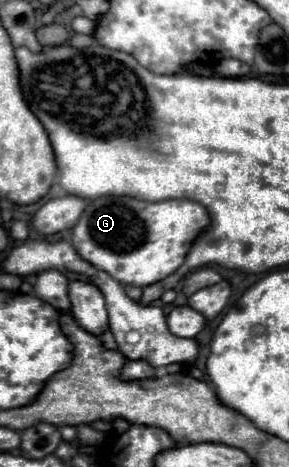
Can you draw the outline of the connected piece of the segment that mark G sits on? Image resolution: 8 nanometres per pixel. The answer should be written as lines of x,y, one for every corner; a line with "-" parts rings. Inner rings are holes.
96,198
72,228
72,246
94,268
108,272
124,286
150,286
180,268
192,240
208,226
210,218
194,200
144,202
136,198

